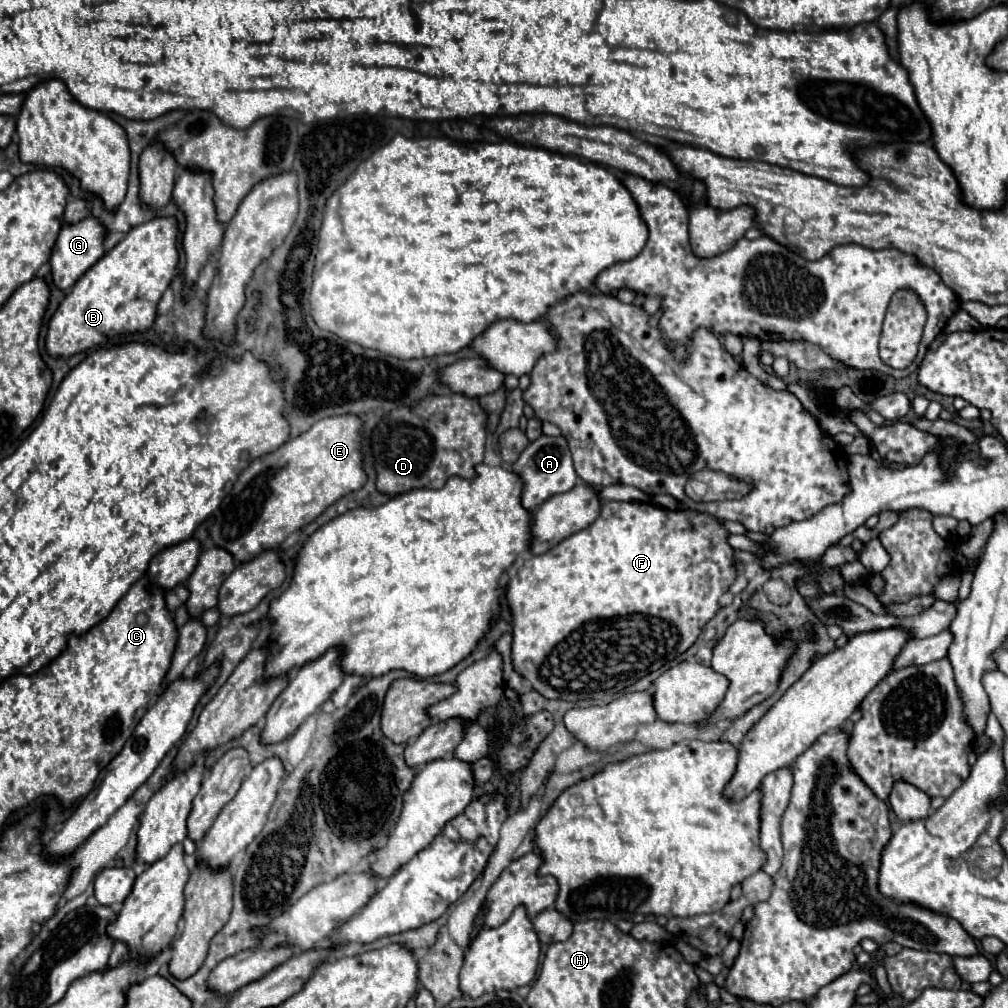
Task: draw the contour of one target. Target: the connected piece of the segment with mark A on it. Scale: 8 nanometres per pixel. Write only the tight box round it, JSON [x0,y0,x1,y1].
[512,435,578,511]

